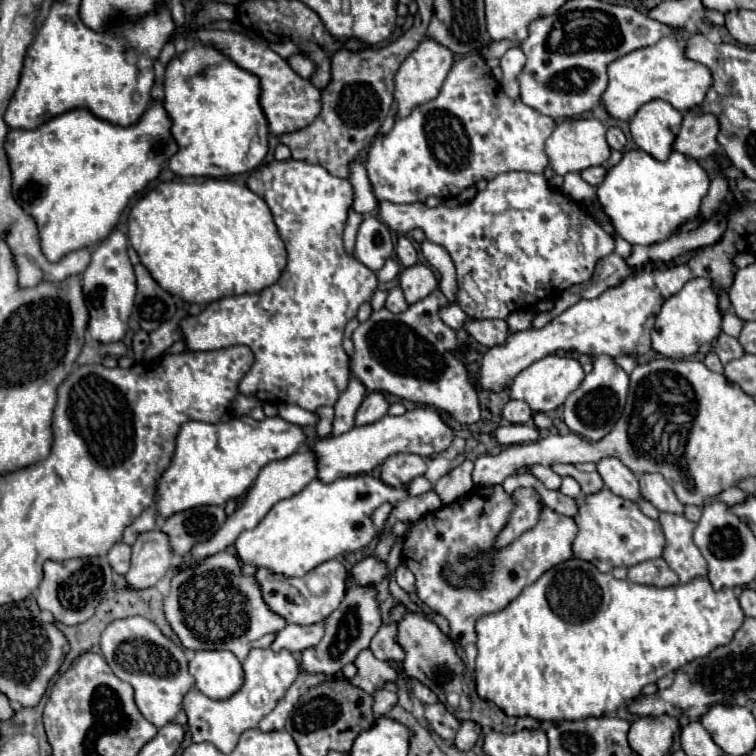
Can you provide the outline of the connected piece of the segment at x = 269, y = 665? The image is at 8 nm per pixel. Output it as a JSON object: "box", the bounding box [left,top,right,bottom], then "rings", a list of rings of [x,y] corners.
{"box":[184,648,298,754],"rings":[[[252,648],[246,662],[242,664],[244,668],[244,684],[242,688],[230,696],[228,700],[210,700],[196,688],[192,688],[186,698],[184,698],[184,710],[188,714],[188,728],[192,732],[194,742],[210,742],[224,754],[234,750],[240,734],[250,728],[258,728],[258,722],[270,714],[274,708],[274,702],[286,694],[294,678],[298,676],[298,662],[288,650],[274,652],[270,648]]]}

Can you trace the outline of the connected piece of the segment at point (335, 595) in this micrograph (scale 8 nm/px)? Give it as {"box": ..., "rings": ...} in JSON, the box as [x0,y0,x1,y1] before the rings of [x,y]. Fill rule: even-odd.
{"box":[256,560,348,626],"rings":[[[330,560],[330,562],[324,562],[318,568],[314,568],[304,578],[288,578],[284,574],[270,572],[268,568],[258,568],[256,578],[258,578],[258,584],[262,586],[262,594],[266,598],[266,604],[276,614],[286,618],[288,624],[308,626],[308,624],[316,624],[316,622],[326,620],[340,606],[340,602],[346,594],[348,570],[346,570],[346,566],[342,566],[342,562]]]}

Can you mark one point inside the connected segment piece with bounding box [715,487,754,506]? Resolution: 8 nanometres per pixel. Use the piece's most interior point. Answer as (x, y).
(732, 496)

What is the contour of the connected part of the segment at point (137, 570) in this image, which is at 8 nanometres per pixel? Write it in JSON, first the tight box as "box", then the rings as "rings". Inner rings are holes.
{"box":[126,530,172,590],"rings":[[[160,530],[140,534],[132,546],[132,562],[126,582],[134,590],[156,586],[172,570],[172,550],[168,536]]]}

